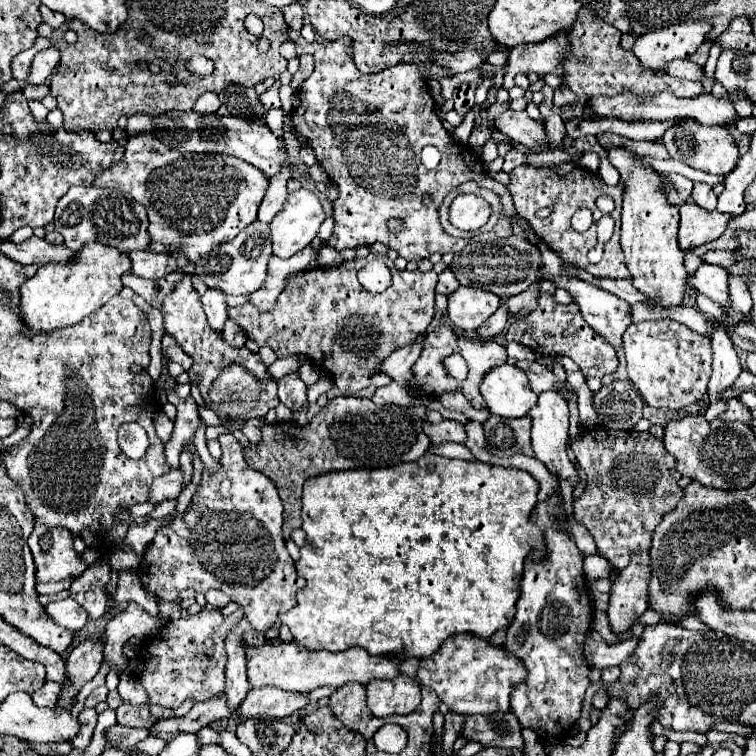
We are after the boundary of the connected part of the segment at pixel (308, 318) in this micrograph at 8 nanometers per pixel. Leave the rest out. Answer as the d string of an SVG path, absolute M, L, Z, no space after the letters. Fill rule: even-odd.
M384 257L386 265L392 271L392 285L382 291L372 295L366 291L360 283L356 273L368 263L368 259L358 259L358 261L344 261L336 267L318 267L312 271L302 271L300 275L290 275L288 285L276 299L276 307L272 311L256 311L252 303L244 303L238 307L228 309L228 317L236 321L248 337L256 339L258 345L268 345L276 351L278 357L286 355L306 355L310 357L318 369L326 369L332 373L334 385L340 389L344 395L356 395L358 391L366 389L370 385L368 377L372 373L378 373L376 367L382 359L390 355L390 351L408 345L412 339L418 335L424 335L428 331L428 325L434 317L434 289L438 283L438 275L434 271L398 271L388 257Z

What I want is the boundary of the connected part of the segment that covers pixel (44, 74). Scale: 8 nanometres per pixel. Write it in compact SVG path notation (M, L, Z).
M50 47L50 49L46 49L46 51L40 51L36 57L34 57L34 61L32 61L32 71L30 71L30 77L28 77L28 81L32 83L32 85L40 85L40 83L44 83L48 77L50 77L50 73L54 71L54 67L60 63L60 49L58 47Z

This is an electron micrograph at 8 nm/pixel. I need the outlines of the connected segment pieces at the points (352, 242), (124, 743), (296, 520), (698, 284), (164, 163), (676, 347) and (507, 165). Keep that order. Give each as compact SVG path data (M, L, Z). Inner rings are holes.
M342 37L334 45L328 45L326 53L314 53L314 73L298 87L300 105L292 113L296 135L302 139L302 143L308 143L314 149L320 167L338 187L338 199L334 201L336 227L326 243L340 251L344 247L362 247L382 241L388 243L390 249L398 251L400 257L404 257L406 261L422 261L428 259L432 253L456 253L466 247L468 242L448 235L442 227L438 227L438 205L450 191L466 181L476 181L482 187L498 193L503 206L504 215L493 230L480 234L480 241L495 241L511 236L513 233L509 217L516 214L511 194L500 183L484 177L482 161L472 149L468 149L468 145L460 145L450 139L448 131L442 127L442 121L436 115L434 99L428 93L428 79L420 73L420 67L410 61L398 63L392 73L364 75L356 69L354 61L348 55L350 47L352 41ZM424 145L434 145L442 153L442 161L434 171L426 171L420 163L420 149ZM422 193L432 195L430 205L422 205ZM390 217L400 217L404 221L404 229L400 233L390 233L386 229L386 221Z
M116 725L106 731L106 739L112 741L112 747L118 747L118 749L130 749L138 741L146 739L148 735L150 735L148 729L128 729L122 725Z
M338 397L334 407L322 409L308 425L294 421L276 421L262 427L262 443L246 453L252 469L270 477L284 503L284 539L302 525L300 495L308 477L360 467L388 467L404 461L418 461L430 447L430 439L422 433L422 419L410 409L400 411L396 405L378 407L362 397Z
M702 263L700 269L688 277L688 283L702 295L710 297L718 305L730 303L728 293L728 271L724 267L716 267L710 263Z
M140 133L128 137L122 161L96 175L94 187L110 187L130 193L148 211L150 239L162 243L170 253L182 251L190 263L196 263L200 257L208 255L218 245L234 239L244 227L256 221L258 207L268 189L268 177L242 159L212 153L180 153L164 147L164 143L156 139L156 135Z
M658 319L632 323L622 339L628 377L650 407L682 409L706 395L712 373L712 343L708 337L690 331L672 319Z
M511 149L504 156L504 163L502 166L502 170L506 173L511 173L516 167L527 163L524 154L517 149Z

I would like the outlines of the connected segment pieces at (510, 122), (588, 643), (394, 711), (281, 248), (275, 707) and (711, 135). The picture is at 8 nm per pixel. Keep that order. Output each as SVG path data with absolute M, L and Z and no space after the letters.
M506 111L496 119L496 127L506 133L512 141L524 145L530 151L548 153L548 151L564 151L562 147L552 147L546 127L542 121L534 121L526 111Z
M589 631L584 641L584 656L590 667L598 669L610 669L618 667L622 661L626 661L632 651L636 649L640 637L630 637L624 641L618 641L614 645L608 645L596 631Z
M398 675L390 681L372 679L366 685L366 703L376 717L408 715L420 705L420 685L408 675Z
M308 189L290 193L282 211L270 223L274 255L286 259L308 247L324 219L326 215L316 193Z
M260 687L260 689L252 689L244 697L244 703L240 703L240 711L236 713L240 719L260 717L260 715L286 717L302 709L306 703L308 699L302 693L290 693L276 687Z
M680 119L664 133L662 141L672 159L678 159L690 165L692 169L700 169L712 175L726 175L738 163L738 147L736 147L732 131L726 127L706 127L692 119Z

